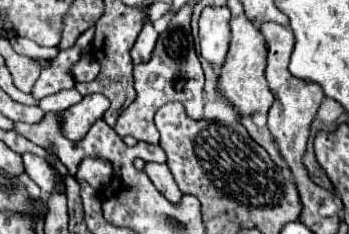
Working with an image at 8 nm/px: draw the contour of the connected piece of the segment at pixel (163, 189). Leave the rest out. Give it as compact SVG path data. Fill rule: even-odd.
M148 161L144 165L144 171L152 179L152 183L156 185L156 189L168 201L172 201L172 203L180 201L182 193L180 193L180 189L178 189L178 185L176 185L176 181L174 181L174 177L172 177L172 173L170 173L170 169L168 169L166 163L152 163L152 161Z

